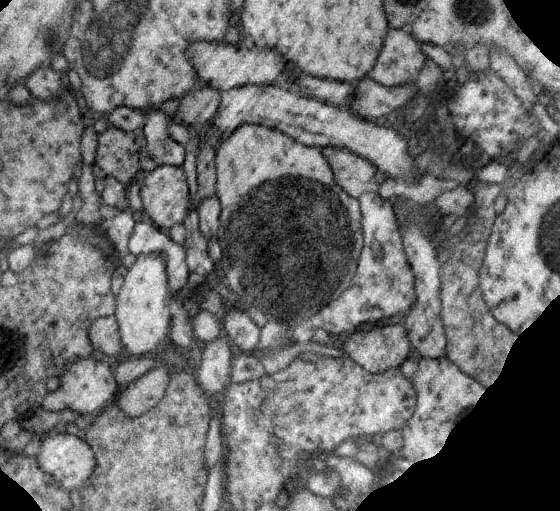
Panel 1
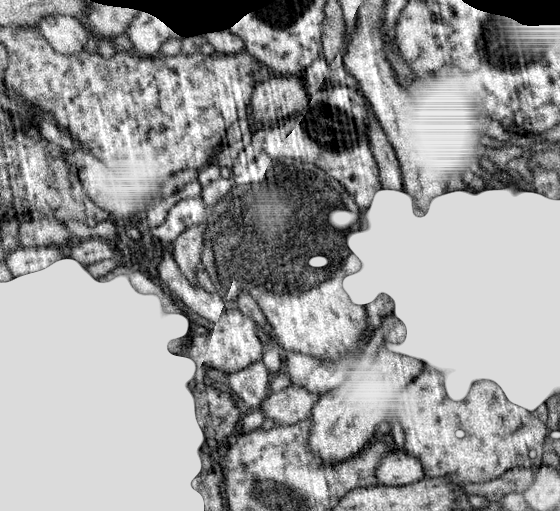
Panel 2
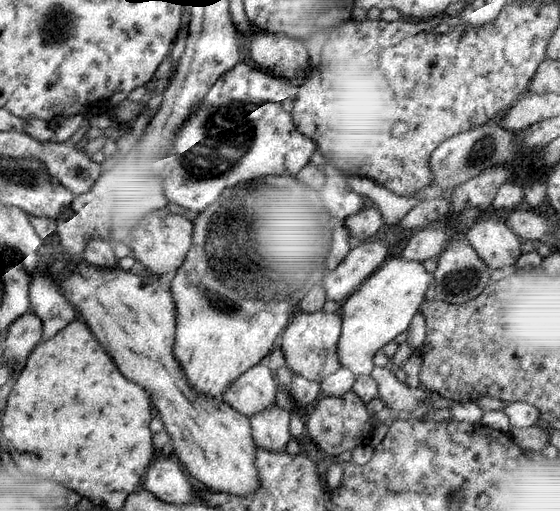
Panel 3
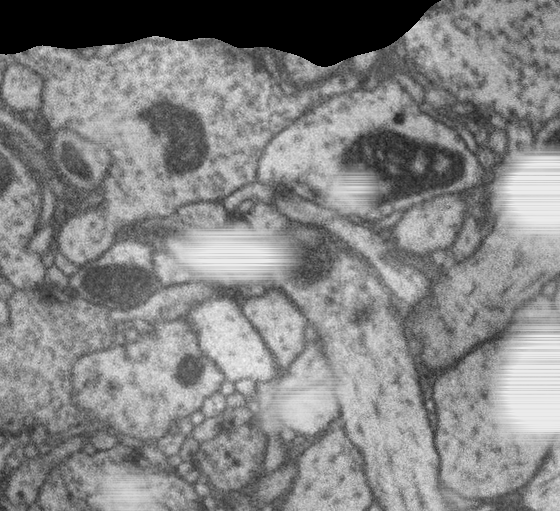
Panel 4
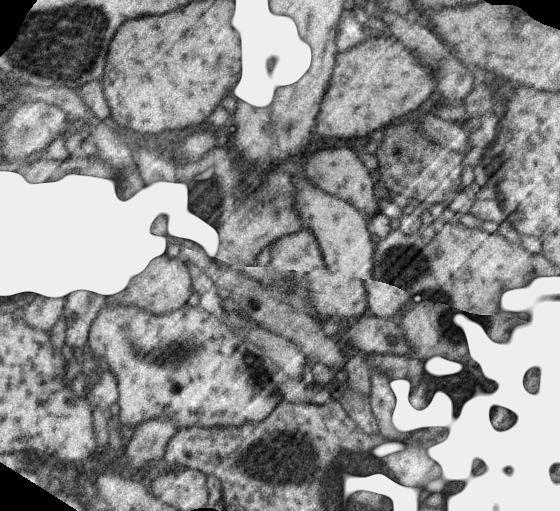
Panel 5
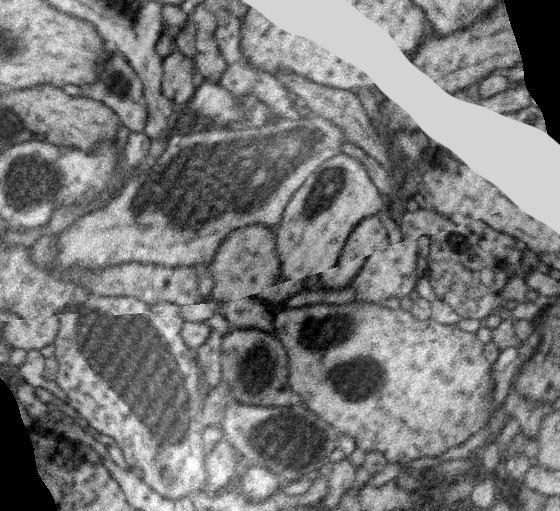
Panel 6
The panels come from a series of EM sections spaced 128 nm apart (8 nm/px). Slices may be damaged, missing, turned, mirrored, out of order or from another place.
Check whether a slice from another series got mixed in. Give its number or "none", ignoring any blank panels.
none

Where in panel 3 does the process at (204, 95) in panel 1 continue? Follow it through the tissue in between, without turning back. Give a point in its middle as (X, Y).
(271, 430)

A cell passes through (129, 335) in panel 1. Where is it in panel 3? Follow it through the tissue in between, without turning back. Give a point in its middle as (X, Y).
(382, 307)

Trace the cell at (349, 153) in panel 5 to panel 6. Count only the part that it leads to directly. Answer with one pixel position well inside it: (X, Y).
(389, 269)

